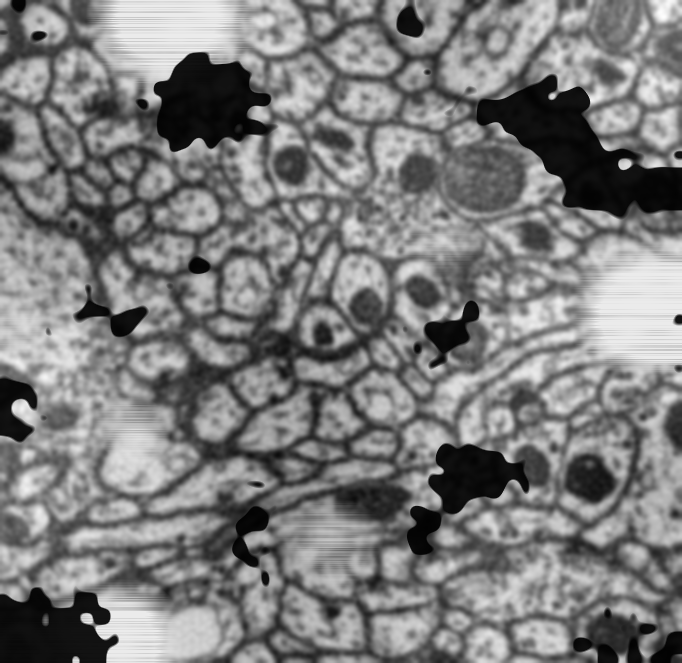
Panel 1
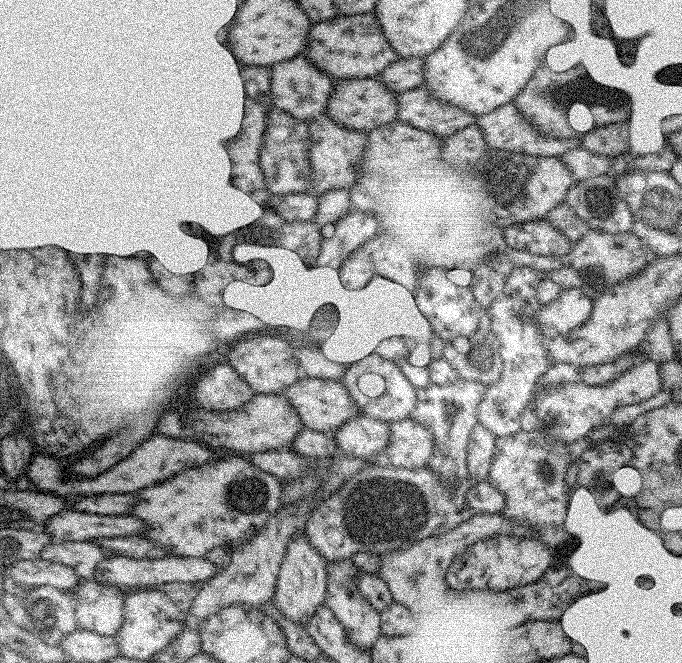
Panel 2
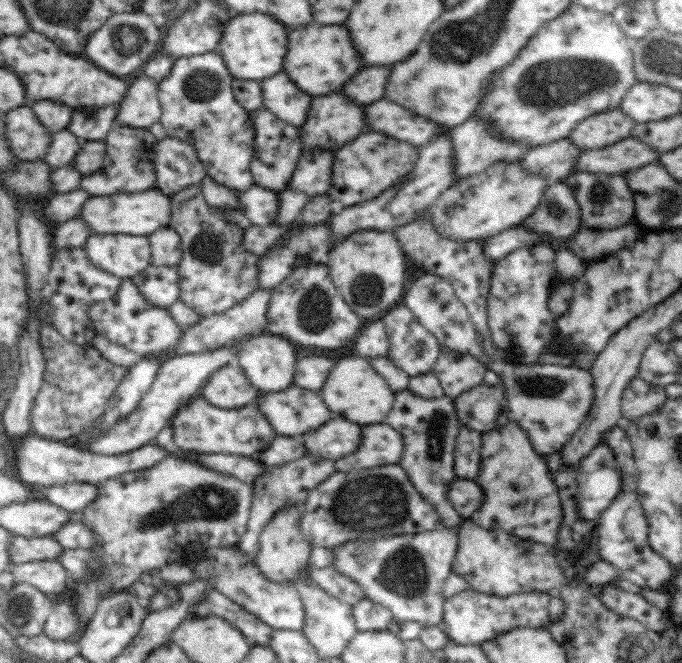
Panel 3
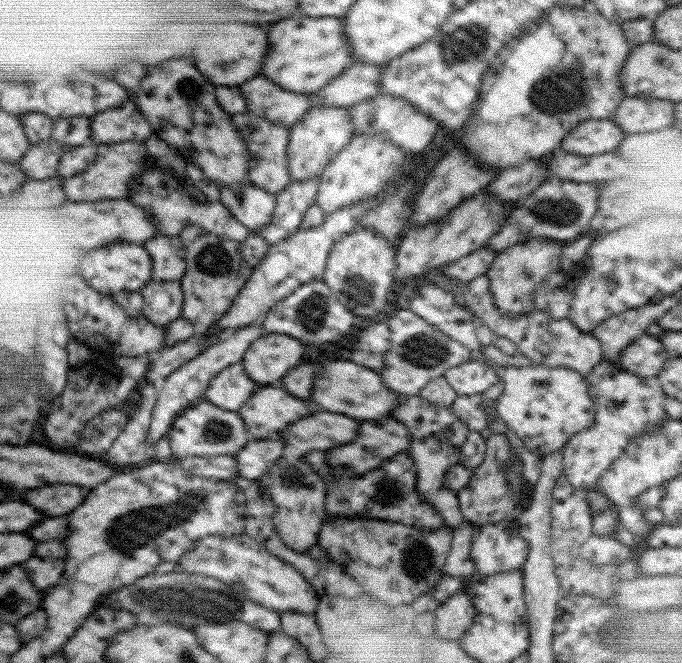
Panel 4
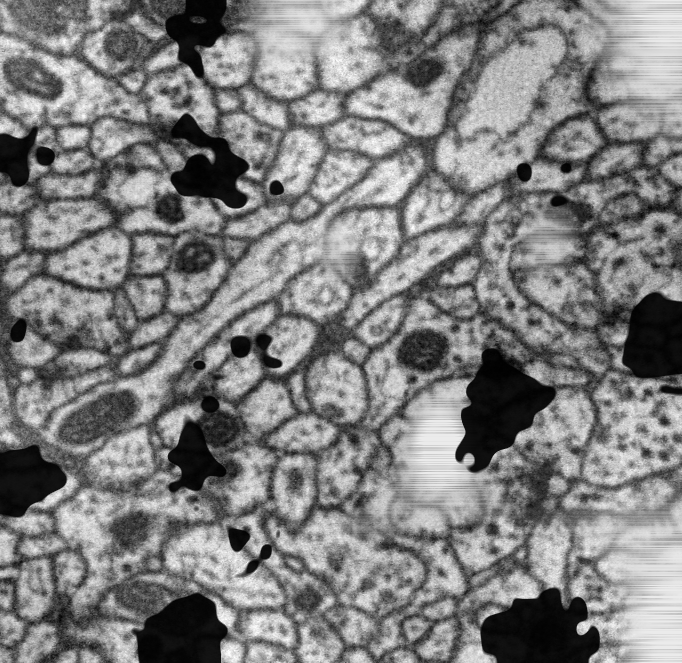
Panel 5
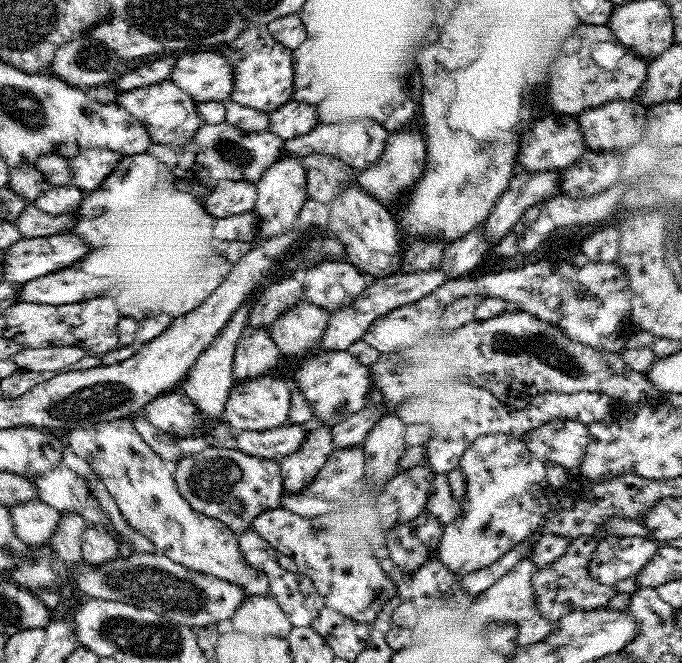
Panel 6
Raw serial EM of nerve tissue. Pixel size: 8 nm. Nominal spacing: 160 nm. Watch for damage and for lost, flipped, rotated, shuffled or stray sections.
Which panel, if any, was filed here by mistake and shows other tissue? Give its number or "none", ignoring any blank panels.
none

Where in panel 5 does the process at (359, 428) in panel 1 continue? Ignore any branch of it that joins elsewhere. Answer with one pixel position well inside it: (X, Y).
(268, 406)

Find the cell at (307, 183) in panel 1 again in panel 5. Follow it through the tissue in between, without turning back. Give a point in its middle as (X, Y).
(244, 147)

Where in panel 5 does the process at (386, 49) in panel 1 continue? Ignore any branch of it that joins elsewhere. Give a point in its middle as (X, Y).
(286, 70)

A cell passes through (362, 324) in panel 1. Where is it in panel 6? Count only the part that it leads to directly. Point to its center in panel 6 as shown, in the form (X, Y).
(365, 228)

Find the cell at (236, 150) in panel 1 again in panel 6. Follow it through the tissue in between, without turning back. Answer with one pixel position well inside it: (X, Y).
(169, 114)

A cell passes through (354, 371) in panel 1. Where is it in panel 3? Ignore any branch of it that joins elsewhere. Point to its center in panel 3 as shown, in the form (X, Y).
(311, 372)

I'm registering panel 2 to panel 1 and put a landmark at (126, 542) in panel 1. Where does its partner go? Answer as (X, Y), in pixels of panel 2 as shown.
(155, 534)

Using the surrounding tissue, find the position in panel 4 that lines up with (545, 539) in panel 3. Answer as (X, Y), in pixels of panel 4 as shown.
(535, 523)

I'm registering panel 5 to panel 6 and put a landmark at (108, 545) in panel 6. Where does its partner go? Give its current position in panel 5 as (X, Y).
(93, 559)

